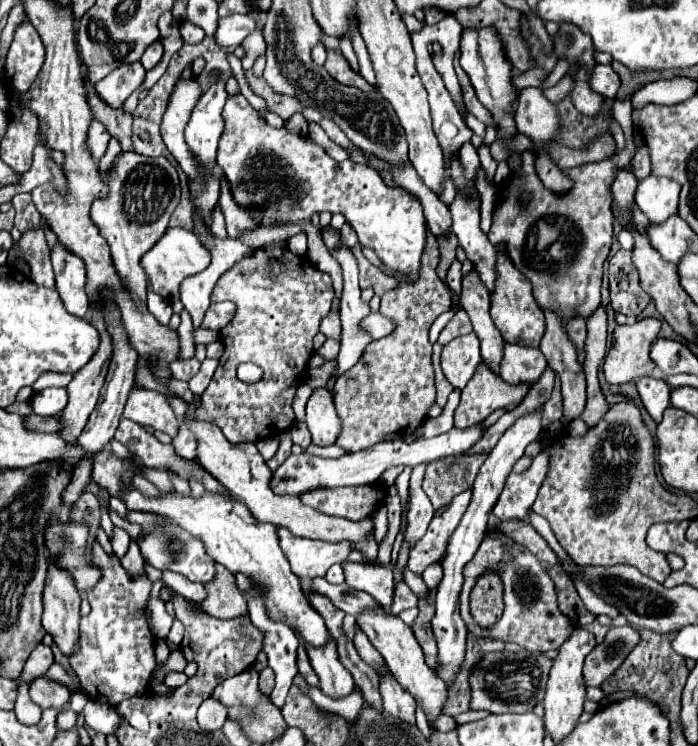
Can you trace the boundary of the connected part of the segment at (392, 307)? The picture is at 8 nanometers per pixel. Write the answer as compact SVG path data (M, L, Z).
M427 231L427 249L423 253L419 281L413 285L401 283L381 297L381 315L393 319L393 333L371 341L367 351L363 351L363 359L359 359L353 369L345 371L335 381L331 395L341 419L341 433L335 445L343 447L345 451L359 451L379 441L411 437L413 431L427 419L429 409L435 405L429 327L443 311L451 307L449 291L435 273L437 261L437 239Z

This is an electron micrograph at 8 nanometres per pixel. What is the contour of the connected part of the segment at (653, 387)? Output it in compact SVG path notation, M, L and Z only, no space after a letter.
M643 377L637 381L639 397L647 409L647 413L653 417L655 423L661 421L663 411L669 407L669 387L663 379L655 377Z

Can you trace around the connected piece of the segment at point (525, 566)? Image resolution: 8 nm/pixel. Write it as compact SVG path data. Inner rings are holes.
M485 537L477 555L471 559L471 563L467 563L467 567L463 567L463 579L465 581L463 581L463 591L459 599L459 611L471 635L503 639L509 643L517 643L531 653L545 653L549 649L559 649L561 643L575 629L571 619L567 619L557 607L555 587L547 571L539 565L539 561L527 549L519 547L509 537ZM489 567L495 569L505 583L505 613L493 627L483 629L469 615L469 591L475 585L475 579Z

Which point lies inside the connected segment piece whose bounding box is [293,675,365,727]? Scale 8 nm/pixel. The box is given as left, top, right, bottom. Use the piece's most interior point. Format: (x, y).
(350, 709)

